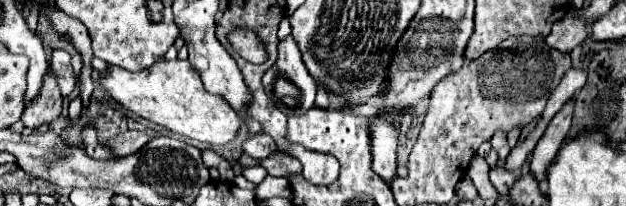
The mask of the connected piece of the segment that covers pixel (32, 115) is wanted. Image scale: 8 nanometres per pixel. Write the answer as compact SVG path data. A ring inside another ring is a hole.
M48 53L48 71L46 79L42 83L42 91L30 103L30 107L24 109L22 121L28 129L38 129L42 123L52 123L60 117L62 111L62 95L58 91L58 83L54 79L54 73L50 71L50 53Z

